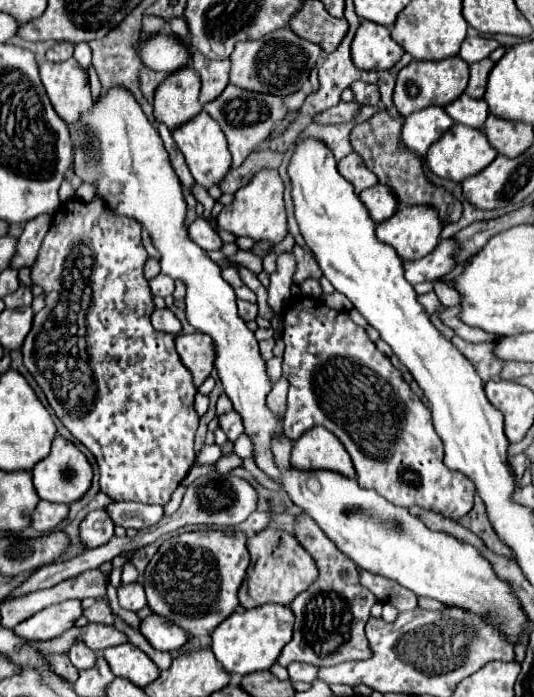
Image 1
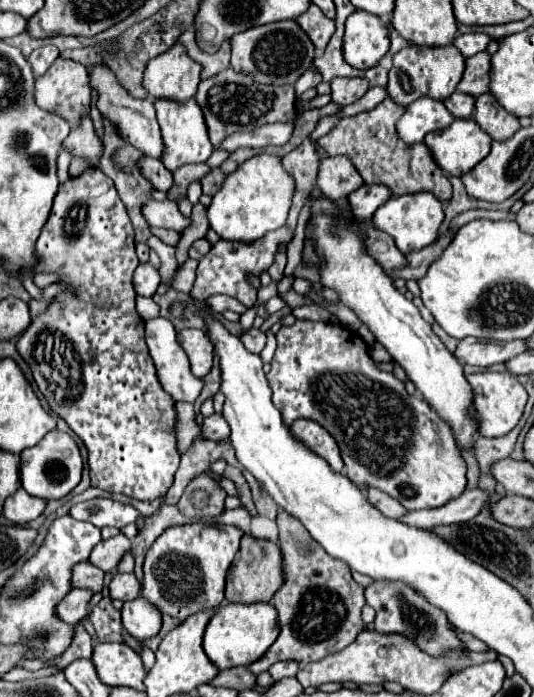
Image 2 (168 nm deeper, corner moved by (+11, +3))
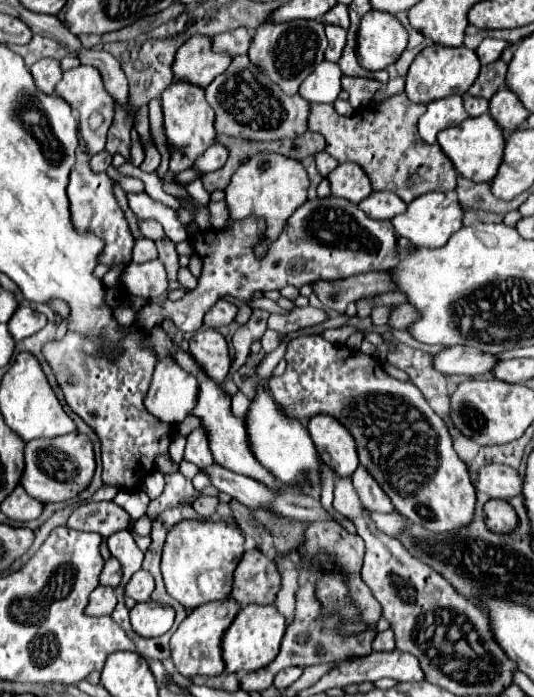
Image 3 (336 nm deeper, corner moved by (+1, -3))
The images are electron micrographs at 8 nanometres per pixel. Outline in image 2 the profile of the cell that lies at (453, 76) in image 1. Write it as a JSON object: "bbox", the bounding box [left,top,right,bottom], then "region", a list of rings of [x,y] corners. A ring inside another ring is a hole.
{"bbox":[386,45,464,105],"region":[[[408,45],[406,49],[398,51],[394,55],[392,69],[388,71],[388,85],[386,91],[396,105],[410,105],[412,101],[420,97],[432,97],[444,101],[450,97],[452,91],[456,91],[456,85],[464,73],[464,57],[458,53],[456,47],[416,47]]]}

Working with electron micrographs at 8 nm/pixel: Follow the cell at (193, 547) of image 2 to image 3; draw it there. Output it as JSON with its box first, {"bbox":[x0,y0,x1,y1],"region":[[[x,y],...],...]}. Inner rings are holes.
{"bbox":[162,519,244,609],"region":[[[184,519],[176,523],[166,537],[162,555],[162,575],[168,593],[186,609],[202,603],[228,599],[232,591],[234,567],[244,555],[244,535],[234,521]]]}

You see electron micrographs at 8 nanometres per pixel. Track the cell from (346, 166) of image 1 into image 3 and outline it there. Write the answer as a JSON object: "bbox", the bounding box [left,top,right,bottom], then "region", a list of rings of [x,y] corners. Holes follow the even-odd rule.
{"bbox":[330,163,372,203],"region":[[[342,163],[338,165],[330,175],[330,185],[332,185],[332,195],[344,197],[352,203],[360,203],[372,193],[372,183],[364,169],[356,163]]]}

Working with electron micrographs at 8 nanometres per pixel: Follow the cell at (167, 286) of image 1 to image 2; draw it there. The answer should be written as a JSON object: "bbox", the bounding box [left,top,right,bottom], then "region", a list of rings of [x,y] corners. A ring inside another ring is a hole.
{"bbox":[134,263,160,297],"region":[[[140,263],[134,273],[134,289],[142,297],[152,297],[160,285],[160,273],[150,263]]]}

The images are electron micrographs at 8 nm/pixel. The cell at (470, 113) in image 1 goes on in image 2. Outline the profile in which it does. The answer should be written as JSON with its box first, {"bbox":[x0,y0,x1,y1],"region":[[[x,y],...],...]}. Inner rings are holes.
{"bbox":[444,93,474,119],"region":[[[452,93],[446,101],[444,101],[446,109],[456,117],[456,119],[470,119],[474,113],[474,97],[466,95],[466,93]]]}

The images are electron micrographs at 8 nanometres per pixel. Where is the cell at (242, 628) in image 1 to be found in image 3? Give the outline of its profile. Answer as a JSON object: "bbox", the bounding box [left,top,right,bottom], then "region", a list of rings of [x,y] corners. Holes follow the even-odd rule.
{"bbox":[222,605,286,673],"region":[[[246,605],[236,615],[234,623],[222,639],[222,657],[228,673],[248,673],[266,667],[280,651],[280,641],[286,631],[286,619],[274,605]]]}

